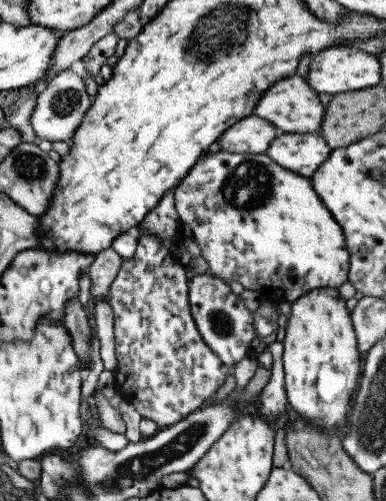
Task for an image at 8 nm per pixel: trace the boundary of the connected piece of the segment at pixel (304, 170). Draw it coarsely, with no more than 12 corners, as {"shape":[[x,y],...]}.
{"shape":[[319,132],[286,133],[266,155],[310,177],[330,152]]}

